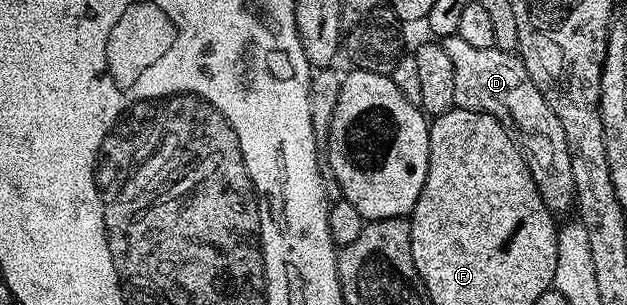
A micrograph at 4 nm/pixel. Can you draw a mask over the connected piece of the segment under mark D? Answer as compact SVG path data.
M458 36L443 38L442 44L446 55L450 55L450 63L454 65L456 105L461 109L490 113L511 126L517 134L520 132L536 148L536 161L541 169L540 173L539 169L533 172L532 178L546 207L556 215L561 215L568 208L571 210L576 199L576 188L566 131L562 131L558 115L550 111L550 103L542 99L542 91L538 91L534 79L530 79L523 60L516 53L503 53L498 48L473 47Z

